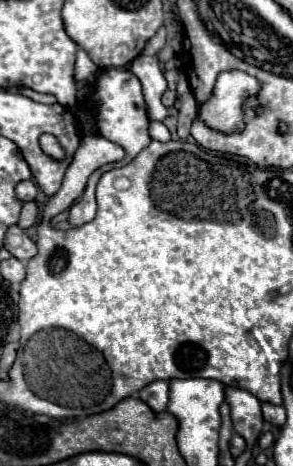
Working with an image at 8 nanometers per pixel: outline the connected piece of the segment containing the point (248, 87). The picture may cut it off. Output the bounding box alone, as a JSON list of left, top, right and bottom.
[200,72,260,132]

